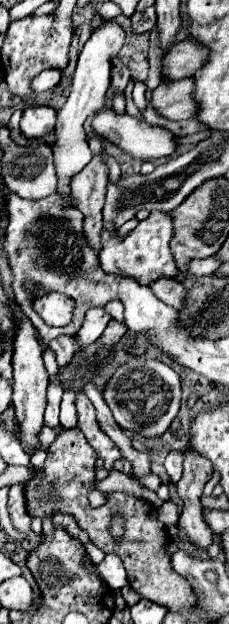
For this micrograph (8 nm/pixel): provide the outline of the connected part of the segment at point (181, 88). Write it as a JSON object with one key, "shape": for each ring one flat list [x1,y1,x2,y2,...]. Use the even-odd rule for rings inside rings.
{"shape":[[193,78,177,80,167,86,157,86,151,96,151,104,157,112,169,120,191,120,197,118,197,100,193,96]]}

